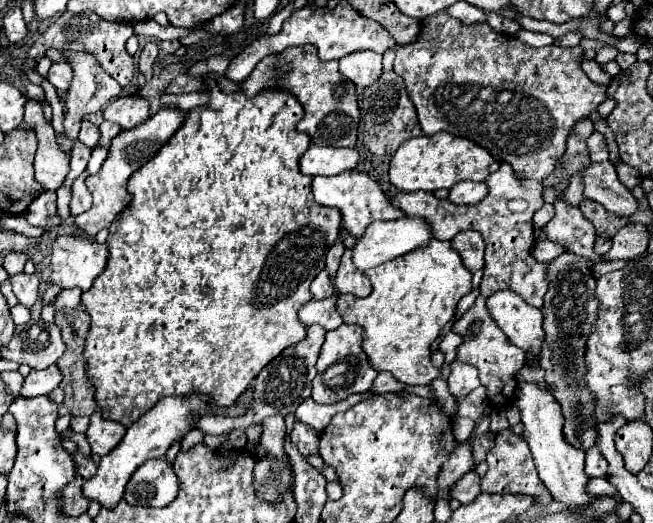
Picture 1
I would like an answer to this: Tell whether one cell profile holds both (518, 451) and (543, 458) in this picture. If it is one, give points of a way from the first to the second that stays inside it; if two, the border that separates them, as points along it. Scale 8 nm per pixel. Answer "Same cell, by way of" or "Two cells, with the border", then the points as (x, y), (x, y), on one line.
Two cells, with the border (522, 435), (532, 451), (538, 476), (546, 485), (553, 498)

